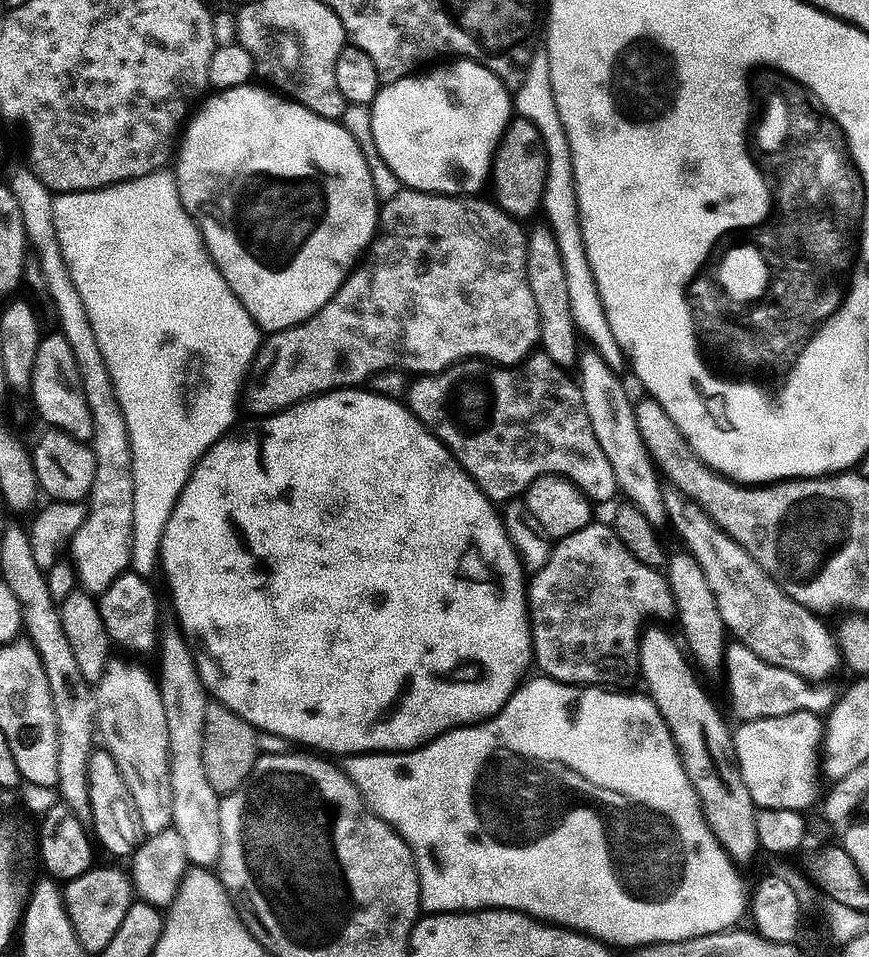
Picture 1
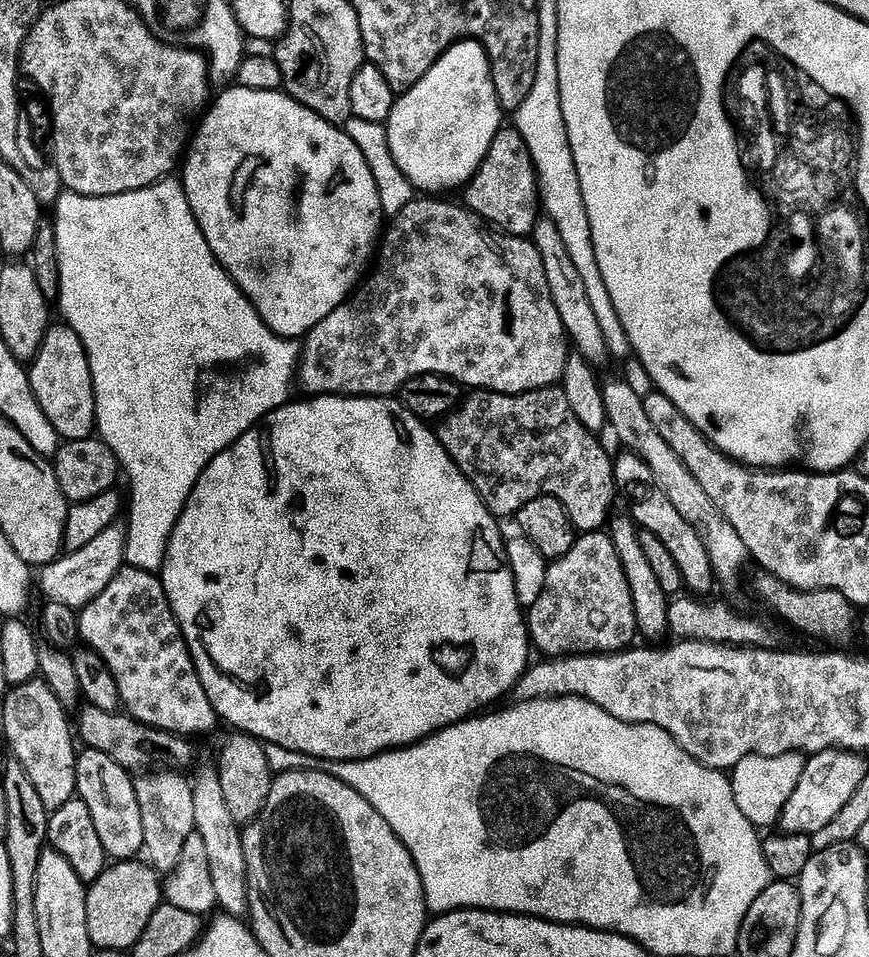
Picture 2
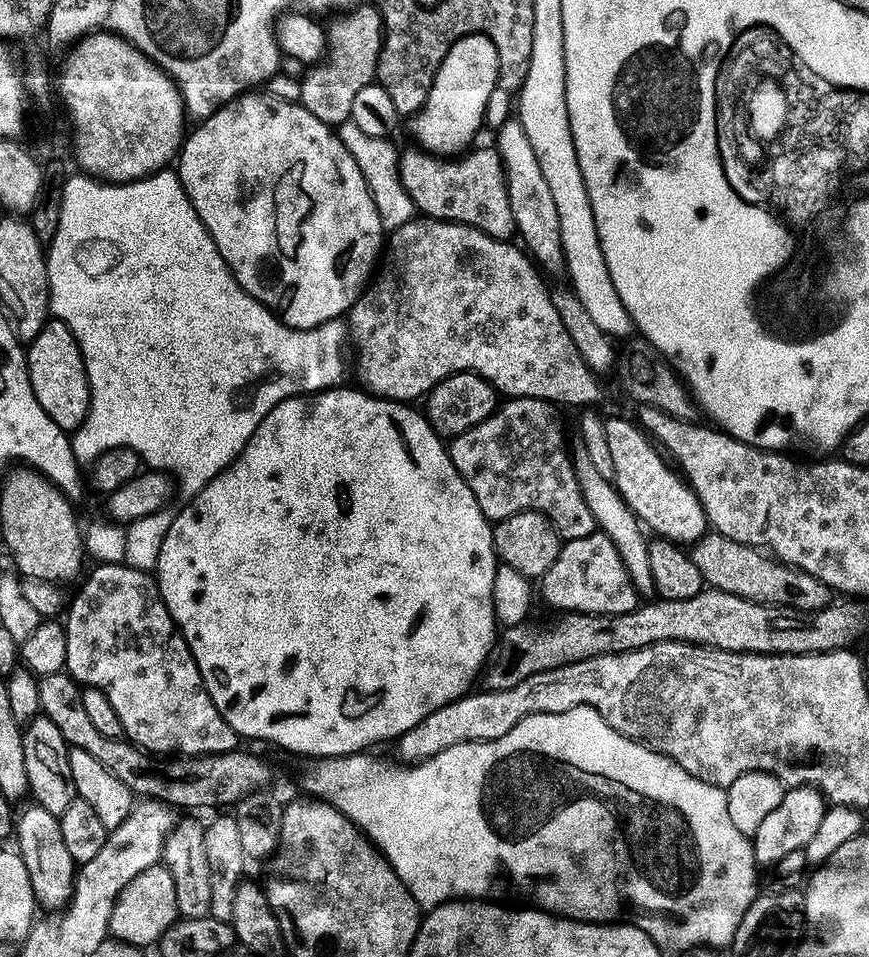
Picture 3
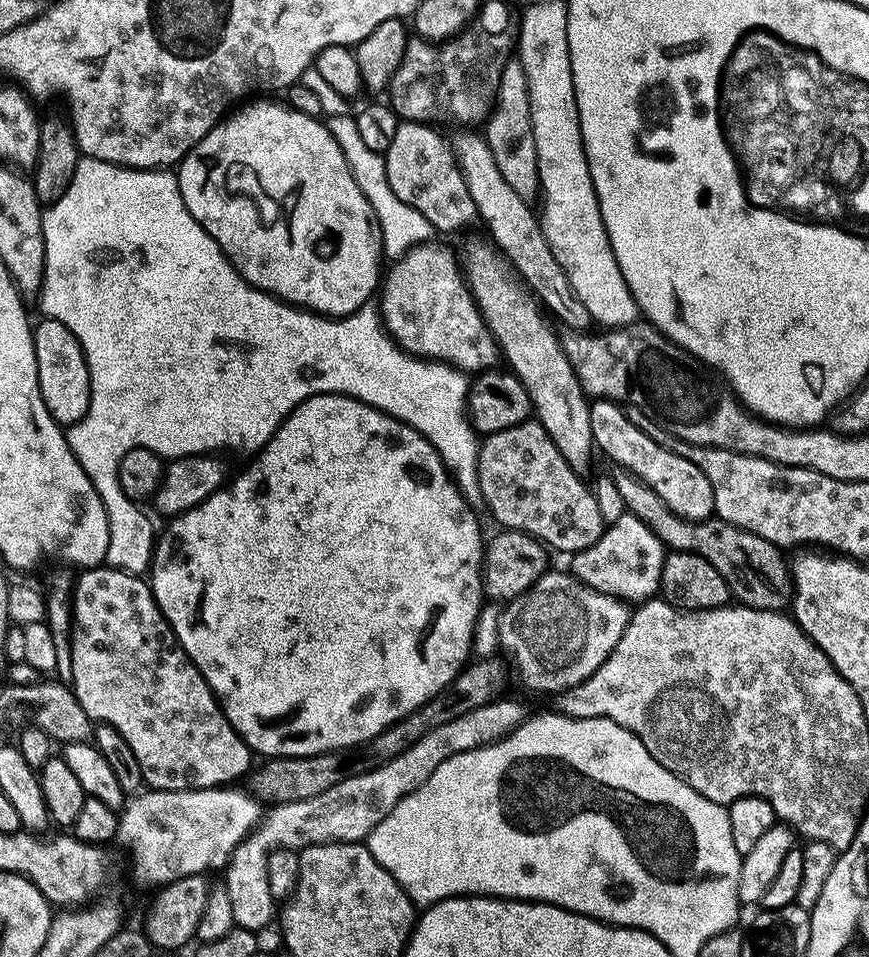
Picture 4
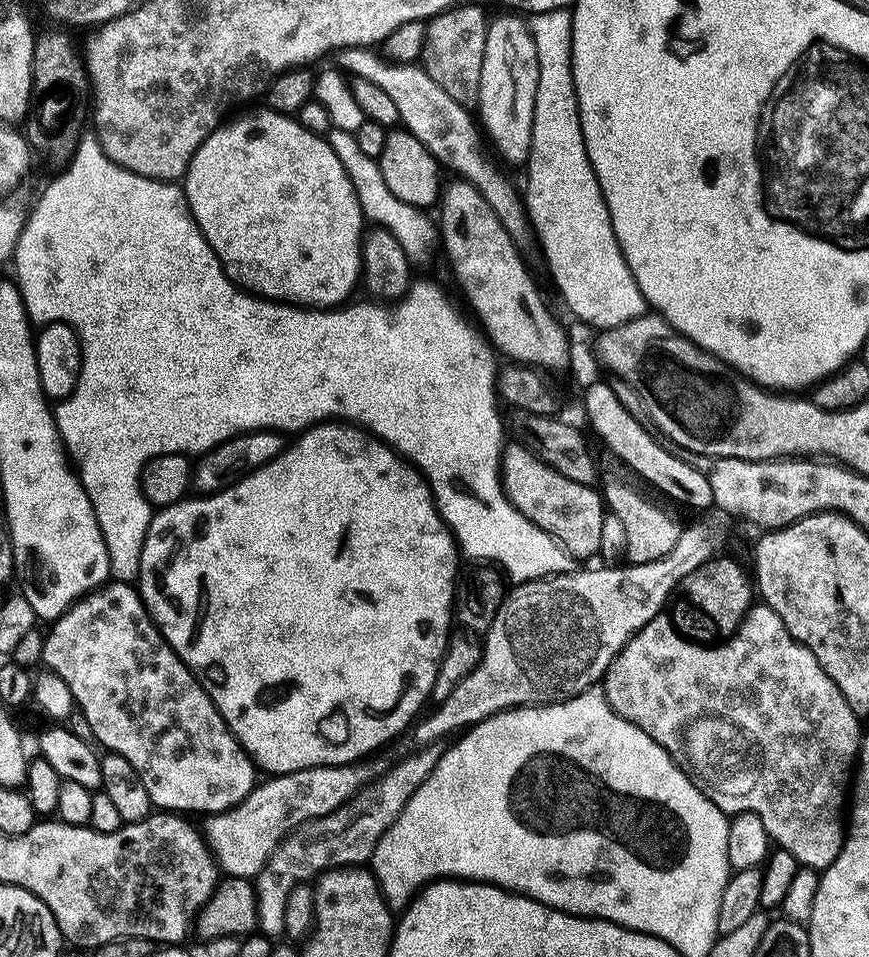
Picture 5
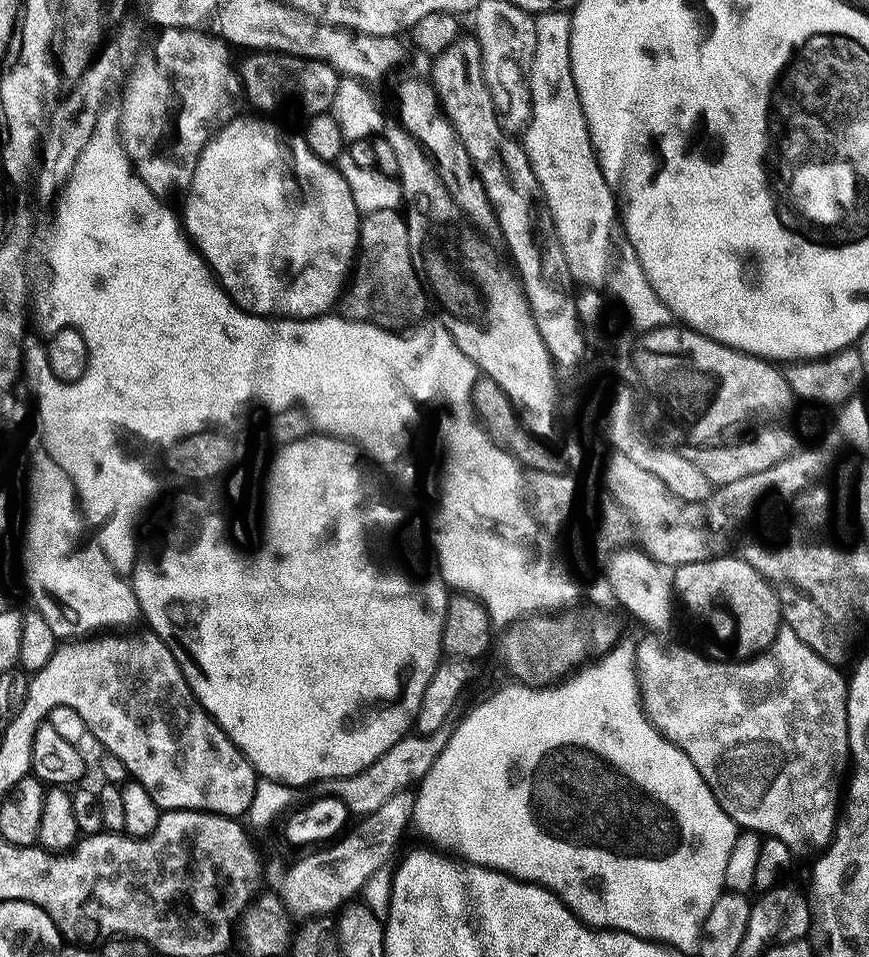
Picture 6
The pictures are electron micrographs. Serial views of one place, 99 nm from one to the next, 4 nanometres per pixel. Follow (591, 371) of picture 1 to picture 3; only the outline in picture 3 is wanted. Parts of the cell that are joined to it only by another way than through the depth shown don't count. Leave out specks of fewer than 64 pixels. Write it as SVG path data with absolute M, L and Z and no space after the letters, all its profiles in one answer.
M518 118L508 120L506 126L499 128L497 136L500 137L494 144L504 163L504 173L508 176L510 204L514 210L519 239L524 239L523 247L545 273L553 272L563 277L568 263L562 246L562 218L558 218L558 205L554 203L554 194L542 174L542 166L538 166L534 146Z

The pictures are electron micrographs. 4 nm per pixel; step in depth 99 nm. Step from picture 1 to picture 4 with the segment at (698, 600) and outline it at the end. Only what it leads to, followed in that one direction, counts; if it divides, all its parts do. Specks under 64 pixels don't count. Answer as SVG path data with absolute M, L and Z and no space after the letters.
M598 400L592 404L590 410L590 426L594 426L594 442L597 449L605 452L617 465L617 469L637 476L674 514L683 520L703 522L716 516L716 503L714 502L714 486L710 486L710 478L677 452L664 448L654 438L642 434L634 422L630 422L627 411L619 404L610 400Z

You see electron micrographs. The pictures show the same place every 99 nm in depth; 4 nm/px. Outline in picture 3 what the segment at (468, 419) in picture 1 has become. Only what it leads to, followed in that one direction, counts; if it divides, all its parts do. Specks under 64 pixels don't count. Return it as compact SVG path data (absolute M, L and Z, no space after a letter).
M509 399L499 411L496 411L492 417L487 418L481 425L474 426L468 433L464 433L451 441L450 451L452 453L452 461L458 470L458 474L466 482L466 486L470 486L474 498L478 498L478 506L482 506L482 514L489 522L499 522L506 518L514 518L514 514L522 514L523 512L540 512L556 525L561 537L565 541L590 538L597 535L598 532L596 519L594 518L594 514L590 512L590 506L586 506L586 498L580 489L580 482L576 477L573 453L571 451L568 453L568 440L564 437L564 424L560 421L560 416L556 412L559 412L557 405L550 404L546 400Z

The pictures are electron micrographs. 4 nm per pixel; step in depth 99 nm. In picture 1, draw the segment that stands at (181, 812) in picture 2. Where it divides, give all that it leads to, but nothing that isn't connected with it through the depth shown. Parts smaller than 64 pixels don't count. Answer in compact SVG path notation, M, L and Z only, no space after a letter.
M117 658L111 659L103 679L96 689L96 730L103 751L110 754L118 766L128 792L132 796L132 806L136 809L138 824L149 837L165 832L172 823L172 809L166 793L170 788L170 753L168 750L168 723L164 703L160 697L160 687L155 679L146 676L142 669L133 668Z

